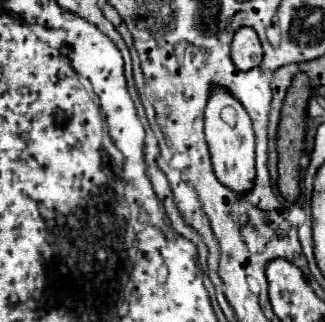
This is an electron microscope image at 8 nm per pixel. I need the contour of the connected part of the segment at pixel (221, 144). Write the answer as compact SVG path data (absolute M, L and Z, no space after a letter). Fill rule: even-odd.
M214 86L210 90L210 98L204 112L204 126L212 166L220 182L224 182L224 186L232 186L232 190L236 192L248 190L254 178L254 130L244 106L224 86ZM224 110L232 110L234 118L226 120Z

